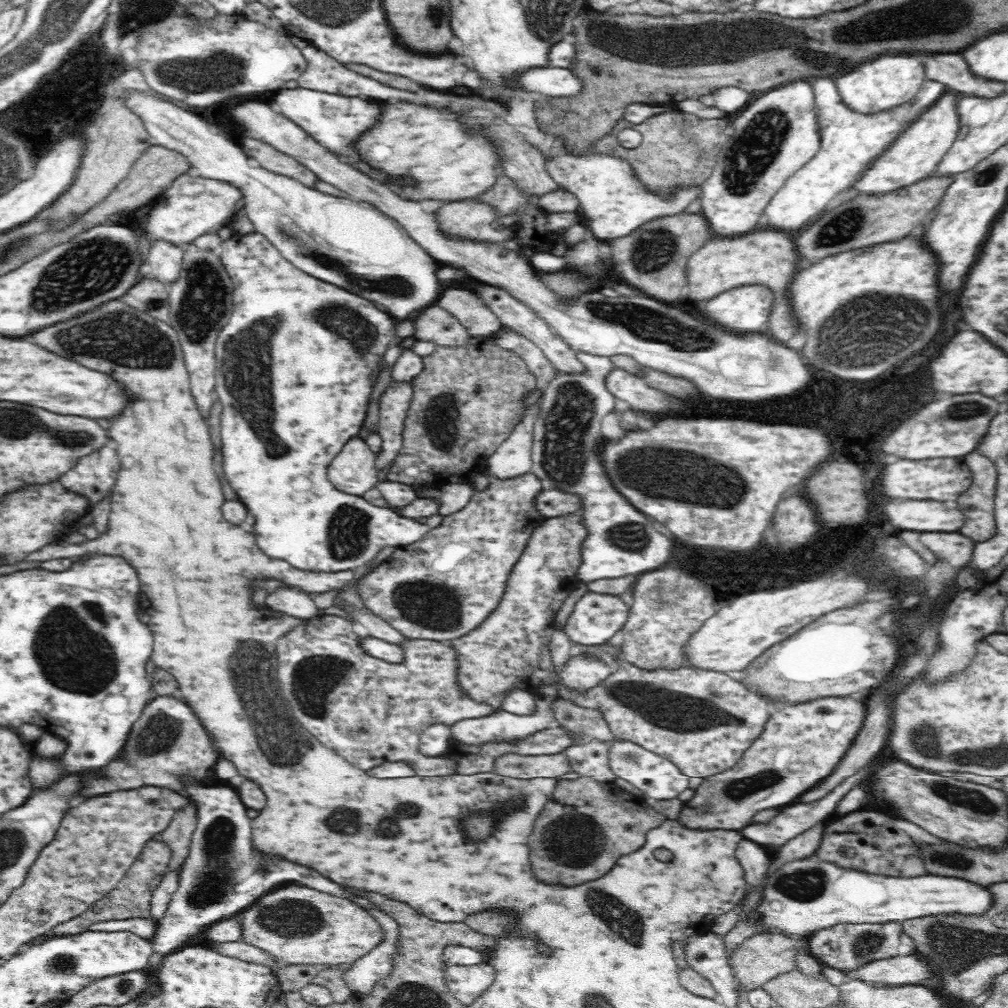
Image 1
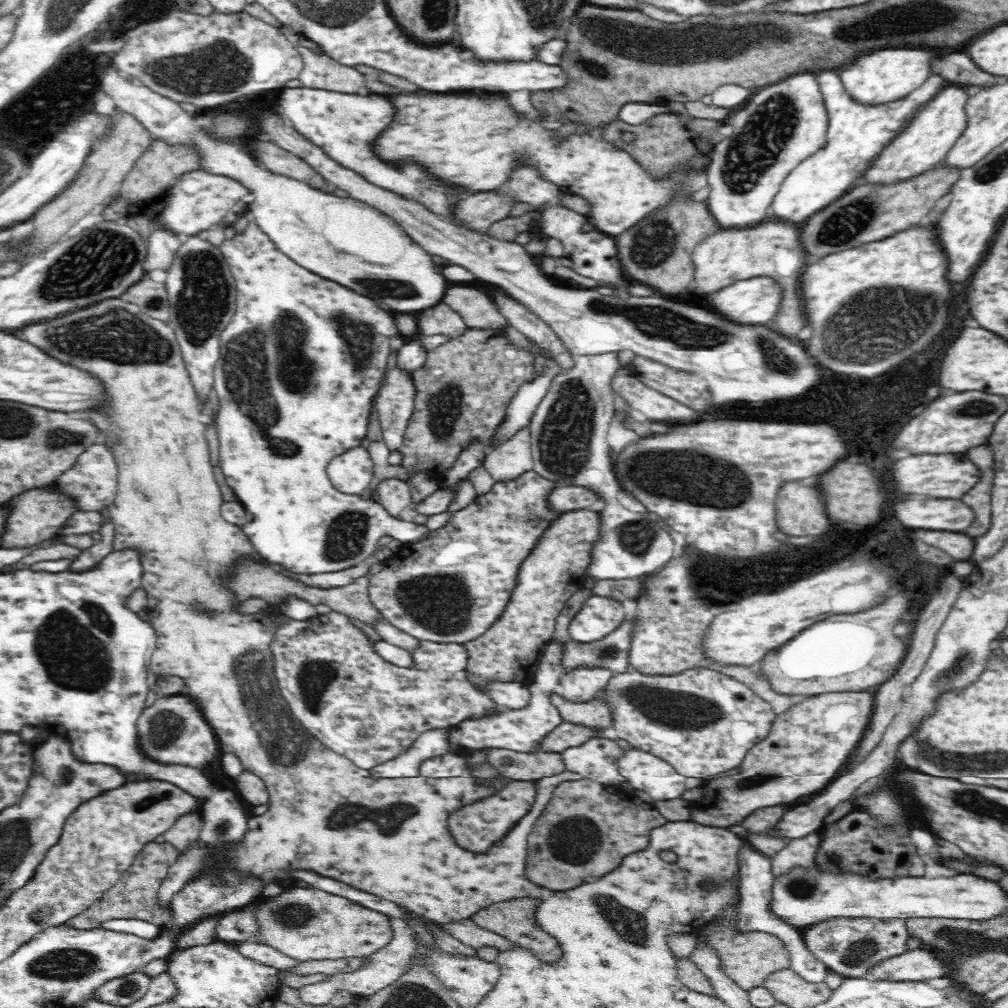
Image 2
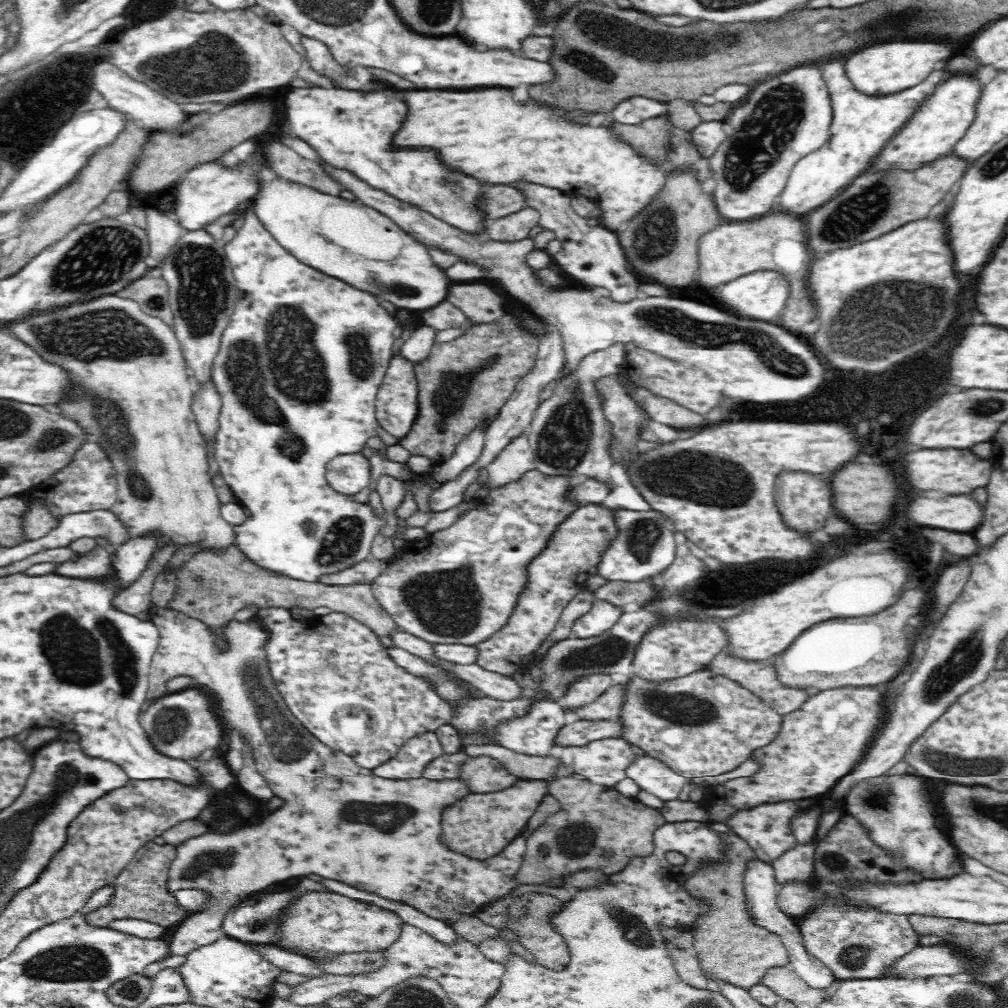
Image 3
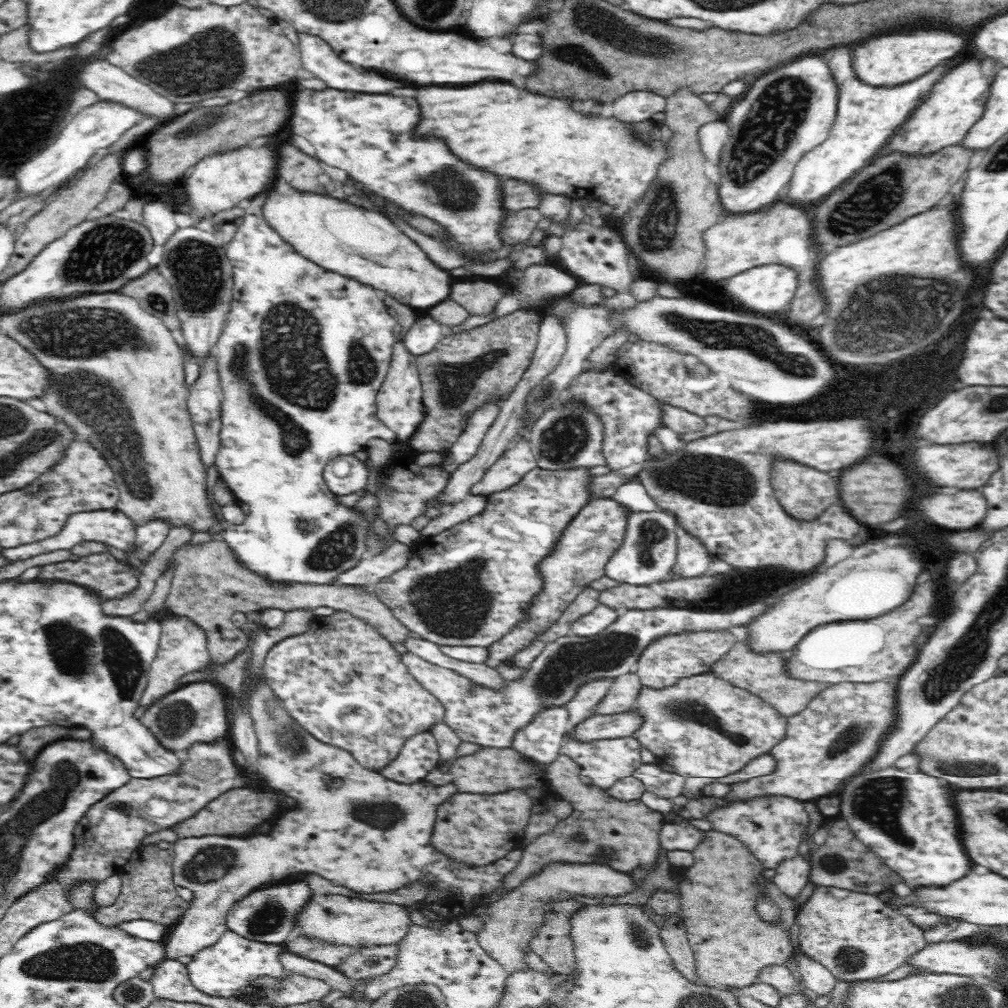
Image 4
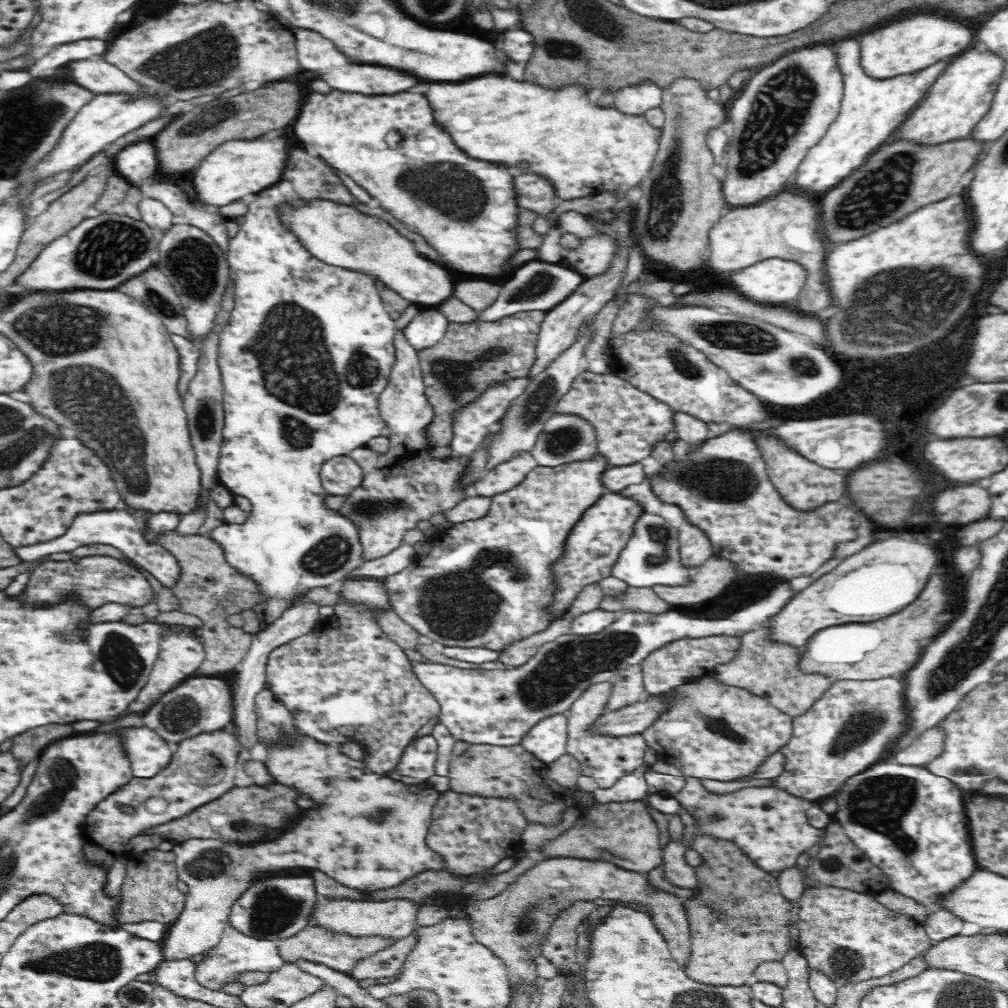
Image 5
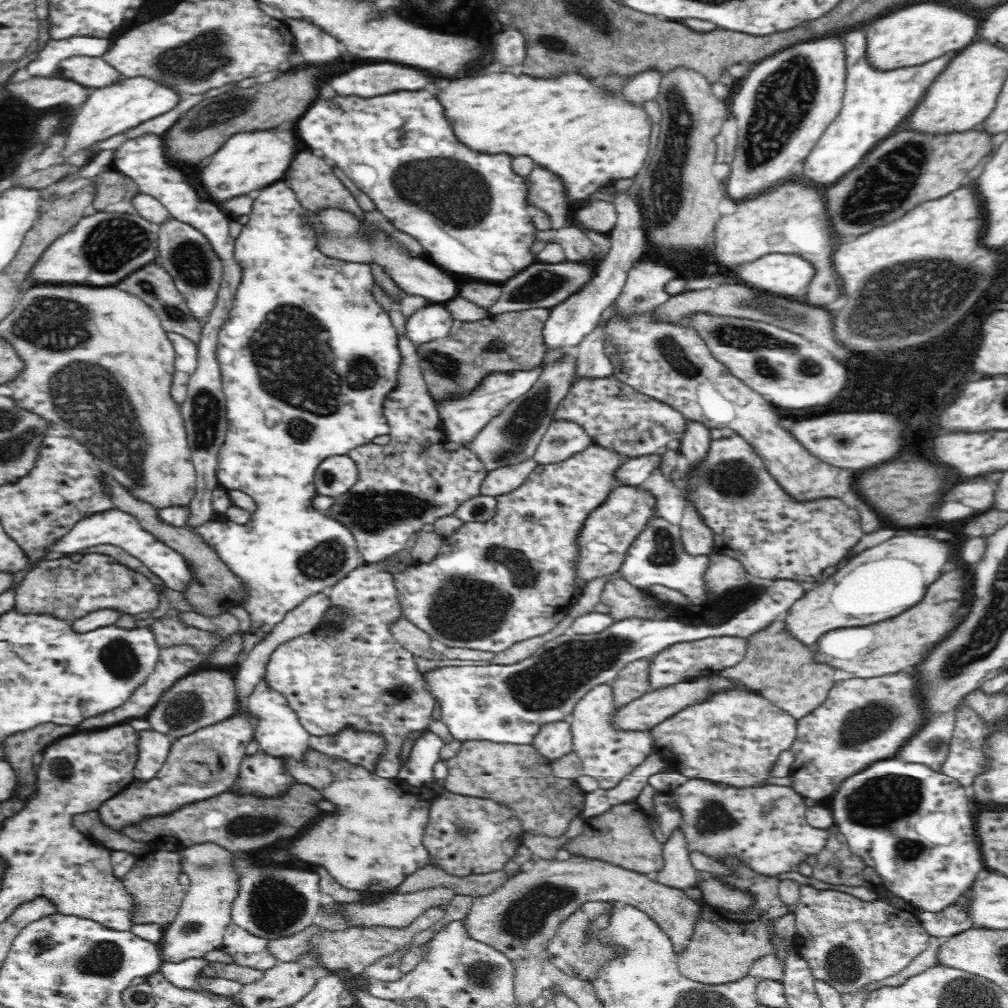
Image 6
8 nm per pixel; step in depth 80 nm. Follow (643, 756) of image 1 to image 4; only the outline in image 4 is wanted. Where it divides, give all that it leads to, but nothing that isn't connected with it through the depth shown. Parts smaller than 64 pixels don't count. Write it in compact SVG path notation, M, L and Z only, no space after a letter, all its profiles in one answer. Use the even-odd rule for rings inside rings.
M642 763L633 775L644 783L646 790L662 798L672 800L682 795L685 777L678 773L665 772L658 769L656 764Z

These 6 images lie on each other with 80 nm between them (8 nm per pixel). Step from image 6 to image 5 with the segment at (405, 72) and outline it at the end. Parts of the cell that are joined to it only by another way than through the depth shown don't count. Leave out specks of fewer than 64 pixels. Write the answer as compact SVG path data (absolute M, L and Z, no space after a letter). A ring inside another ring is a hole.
M293 25L289 28L298 48L302 70L316 72L319 78L336 90L362 92L362 94L396 94L414 86L414 80L410 80L410 76L402 76L402 72L390 72L390 68L370 68L370 66L352 64L350 60L346 60L346 56L342 56L342 52L334 52L334 44L330 44L330 40L324 39L319 32Z

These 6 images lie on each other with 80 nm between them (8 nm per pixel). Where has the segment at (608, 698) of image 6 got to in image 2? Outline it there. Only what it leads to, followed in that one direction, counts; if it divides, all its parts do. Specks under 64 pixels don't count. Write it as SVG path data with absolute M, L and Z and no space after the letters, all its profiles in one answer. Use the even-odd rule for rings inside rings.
M579 666L562 676L563 697L573 703L596 698L612 679L612 671L597 666ZM594 738L577 747L562 750L566 769L582 774L583 778L601 785L619 785L625 778L620 774L618 761L625 753L614 740Z

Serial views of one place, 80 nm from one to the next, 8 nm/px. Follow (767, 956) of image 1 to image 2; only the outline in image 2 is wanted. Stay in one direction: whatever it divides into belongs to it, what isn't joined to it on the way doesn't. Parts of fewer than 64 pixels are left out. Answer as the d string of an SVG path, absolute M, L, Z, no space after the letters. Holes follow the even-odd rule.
M739 892L738 902L727 905L726 910L714 918L701 937L708 939L708 943L715 945L719 950L724 963L722 973L730 977L740 988L748 991L756 986L763 986L766 978L772 972L789 968L791 962L786 947L776 936L764 932L747 933L741 936L738 928L739 912L737 911L740 908L740 899Z

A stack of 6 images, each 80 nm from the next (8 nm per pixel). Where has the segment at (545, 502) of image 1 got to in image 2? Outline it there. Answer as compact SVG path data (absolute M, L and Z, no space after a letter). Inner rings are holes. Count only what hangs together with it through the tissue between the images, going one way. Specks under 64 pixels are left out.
M558 486L549 494L549 506L559 512L570 512L572 510L596 510L602 500L596 498L587 487Z

